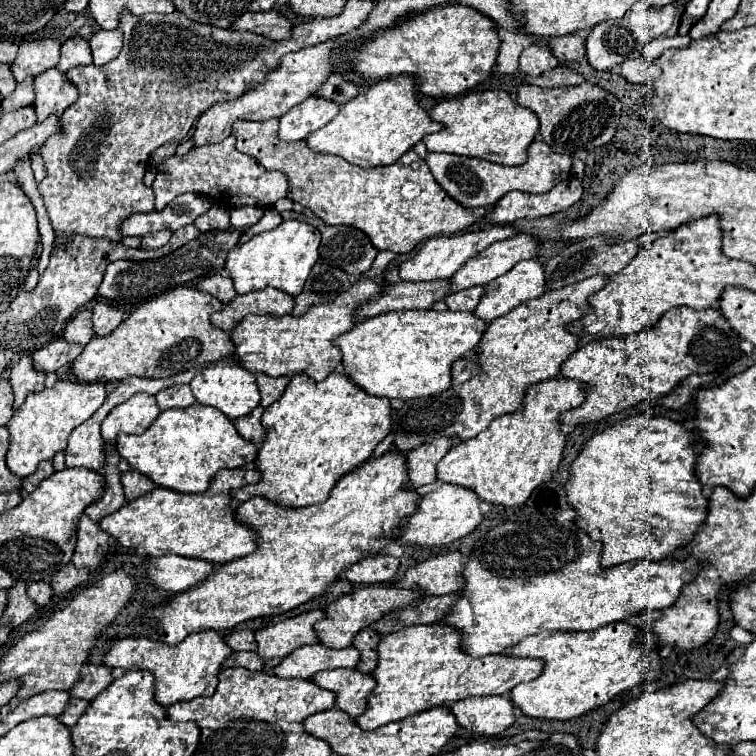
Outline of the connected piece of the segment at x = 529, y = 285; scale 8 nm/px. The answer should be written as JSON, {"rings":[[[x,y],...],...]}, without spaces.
{"rings":[[[521,260],[507,274],[485,286],[481,302],[473,310],[483,322],[491,322],[529,298],[539,298],[543,288],[543,268],[539,260]]]}

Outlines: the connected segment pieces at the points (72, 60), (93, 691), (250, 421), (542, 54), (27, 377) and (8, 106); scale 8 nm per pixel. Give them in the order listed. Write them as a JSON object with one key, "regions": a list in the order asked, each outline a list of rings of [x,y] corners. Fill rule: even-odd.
{"regions":[[[[71,38],[61,46],[61,58],[57,62],[57,70],[59,72],[67,72],[69,68],[75,66],[87,66],[91,64],[91,50],[85,38]]],[[[85,664],[79,672],[79,680],[71,686],[69,694],[81,700],[93,700],[99,692],[103,692],[113,682],[111,670],[107,666]]],[[[255,408],[251,414],[235,420],[235,430],[239,432],[239,436],[243,436],[245,440],[253,442],[253,444],[259,444],[263,442],[261,436],[263,436],[263,424],[261,424],[261,414],[263,414],[263,408]]],[[[541,44],[527,46],[519,56],[519,68],[521,68],[521,72],[525,72],[529,76],[539,76],[555,66],[557,66],[555,56],[551,54],[551,50],[547,46],[541,46]]],[[[25,354],[21,356],[21,360],[11,368],[11,374],[9,374],[9,382],[13,386],[13,394],[15,394],[15,406],[13,408],[19,408],[23,402],[25,402],[25,396],[29,392],[35,392],[35,390],[43,390],[43,382],[45,382],[45,372],[39,372],[33,368],[33,362],[31,362],[31,356]]],[[[23,80],[21,84],[17,84],[17,88],[13,90],[13,94],[1,100],[3,112],[13,112],[13,110],[17,110],[17,108],[31,106],[33,100],[35,100],[35,94],[33,94],[33,90],[31,90],[31,84],[33,84],[33,80]]]]}

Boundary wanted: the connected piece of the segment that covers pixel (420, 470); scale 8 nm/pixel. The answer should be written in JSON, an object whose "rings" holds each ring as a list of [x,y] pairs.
{"rings":[[[439,438],[439,440],[433,440],[431,444],[423,444],[423,448],[411,450],[405,456],[407,474],[409,474],[407,488],[417,490],[425,484],[435,482],[435,466],[449,452],[451,446],[453,446],[453,440]]]}

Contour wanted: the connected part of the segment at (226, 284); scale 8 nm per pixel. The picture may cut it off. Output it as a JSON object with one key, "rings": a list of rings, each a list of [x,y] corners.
{"rings":[[[213,274],[213,276],[201,278],[195,288],[201,290],[201,292],[207,292],[211,296],[215,296],[223,304],[229,304],[233,300],[233,296],[237,294],[235,288],[233,288],[233,284],[231,284],[231,278],[223,276],[223,274]]]}

